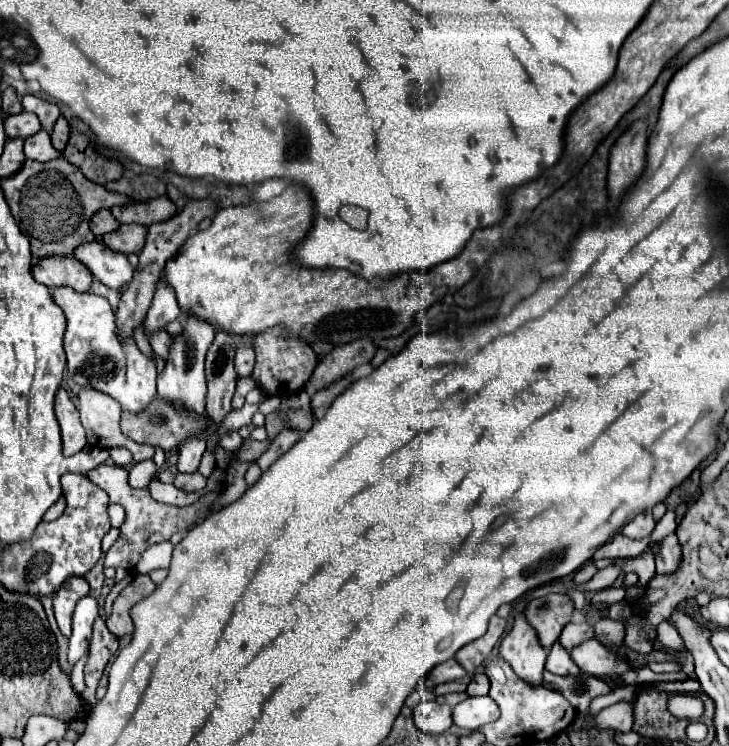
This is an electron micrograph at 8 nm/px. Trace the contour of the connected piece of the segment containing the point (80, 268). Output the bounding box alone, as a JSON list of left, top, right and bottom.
[31,255,93,293]

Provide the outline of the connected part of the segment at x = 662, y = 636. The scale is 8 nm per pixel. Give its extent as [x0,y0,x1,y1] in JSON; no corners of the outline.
[655,621,685,651]

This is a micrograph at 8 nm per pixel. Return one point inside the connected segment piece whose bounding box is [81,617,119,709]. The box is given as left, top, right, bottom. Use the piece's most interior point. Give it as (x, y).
(104, 644)

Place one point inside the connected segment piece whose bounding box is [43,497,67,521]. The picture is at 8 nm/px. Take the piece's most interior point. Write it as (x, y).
(56, 511)

